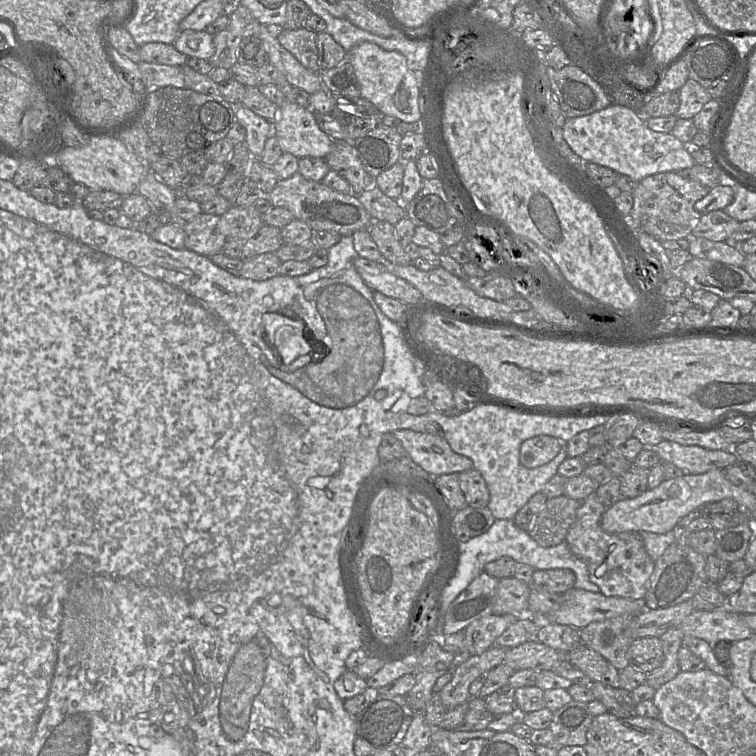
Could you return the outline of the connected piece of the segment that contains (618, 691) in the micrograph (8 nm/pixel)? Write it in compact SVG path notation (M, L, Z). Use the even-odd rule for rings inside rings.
M591 682L590 690L595 699L600 701L610 712L621 718L636 715L632 694L621 687L611 687L600 682Z

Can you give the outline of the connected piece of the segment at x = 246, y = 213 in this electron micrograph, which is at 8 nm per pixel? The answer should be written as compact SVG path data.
M254 206L232 207L219 220L219 231L228 239L248 240L264 225L263 214Z

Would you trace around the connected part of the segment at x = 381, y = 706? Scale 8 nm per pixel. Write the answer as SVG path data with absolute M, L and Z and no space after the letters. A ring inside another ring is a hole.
M379 695L355 717L357 736L363 737L374 747L385 749L402 743L415 712L408 706L406 696Z

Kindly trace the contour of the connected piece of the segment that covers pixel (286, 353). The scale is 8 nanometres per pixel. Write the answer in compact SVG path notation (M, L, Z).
M267 312L263 314L262 321L267 341L283 365L291 364L299 356L309 353L310 344L301 320Z

